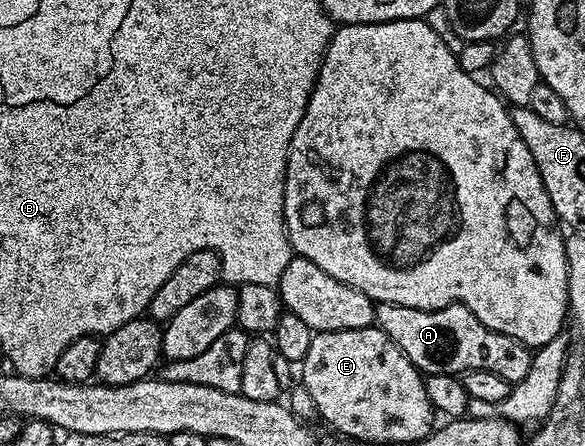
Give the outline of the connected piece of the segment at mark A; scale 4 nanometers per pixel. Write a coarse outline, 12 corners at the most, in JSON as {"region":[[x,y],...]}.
{"region":[[380,302],[382,329],[422,374],[531,371],[529,346],[465,305]]}

